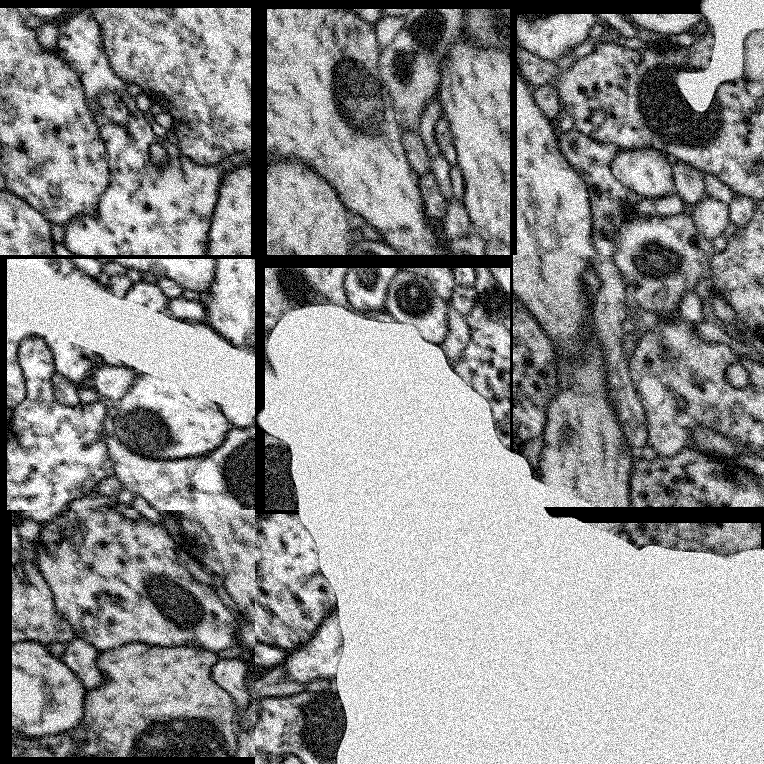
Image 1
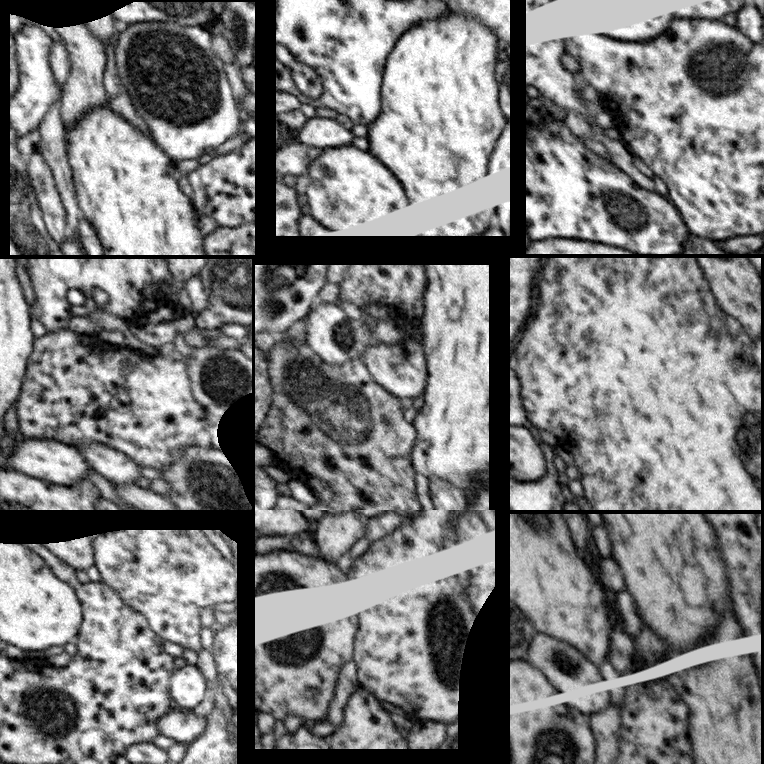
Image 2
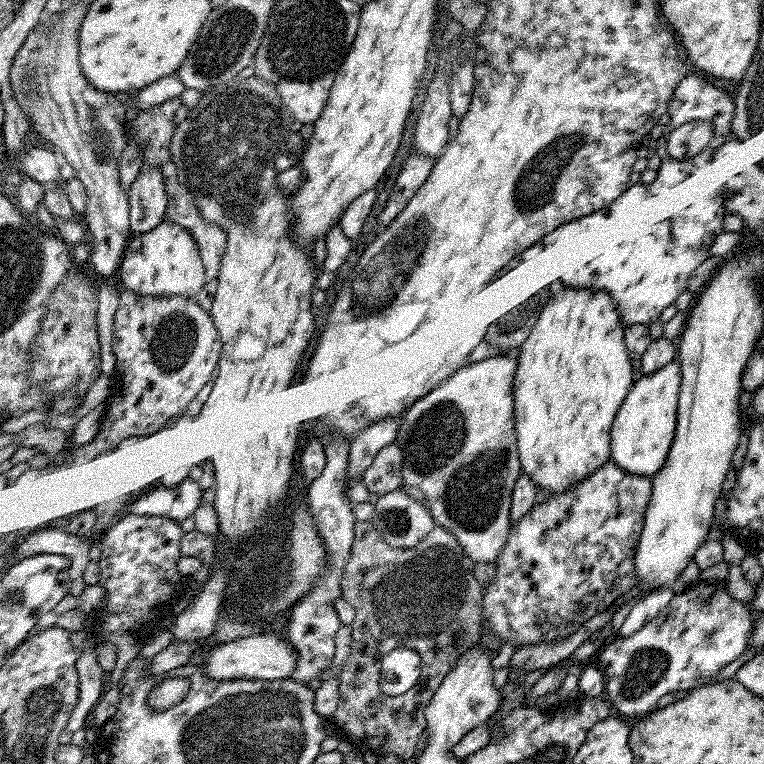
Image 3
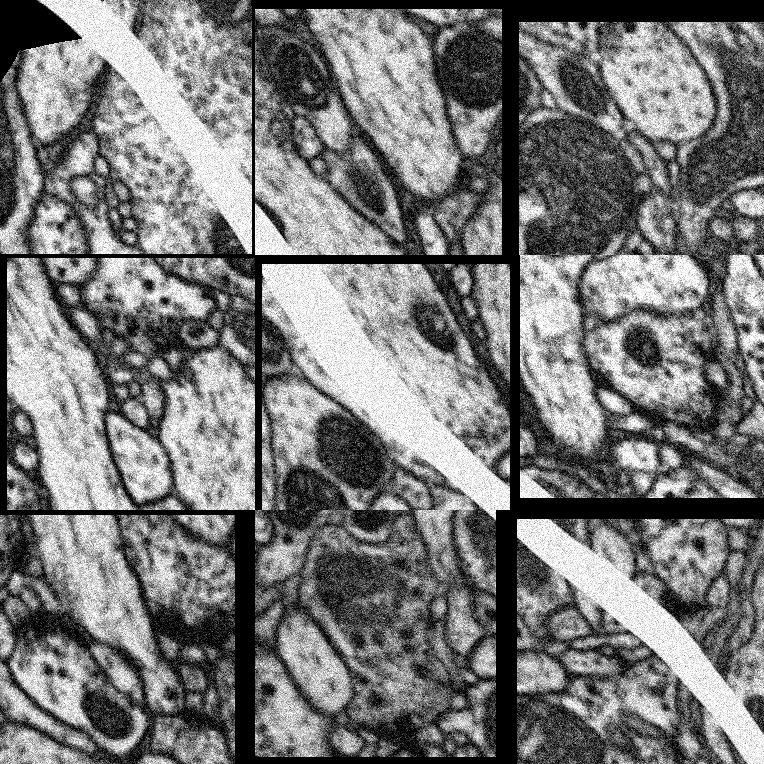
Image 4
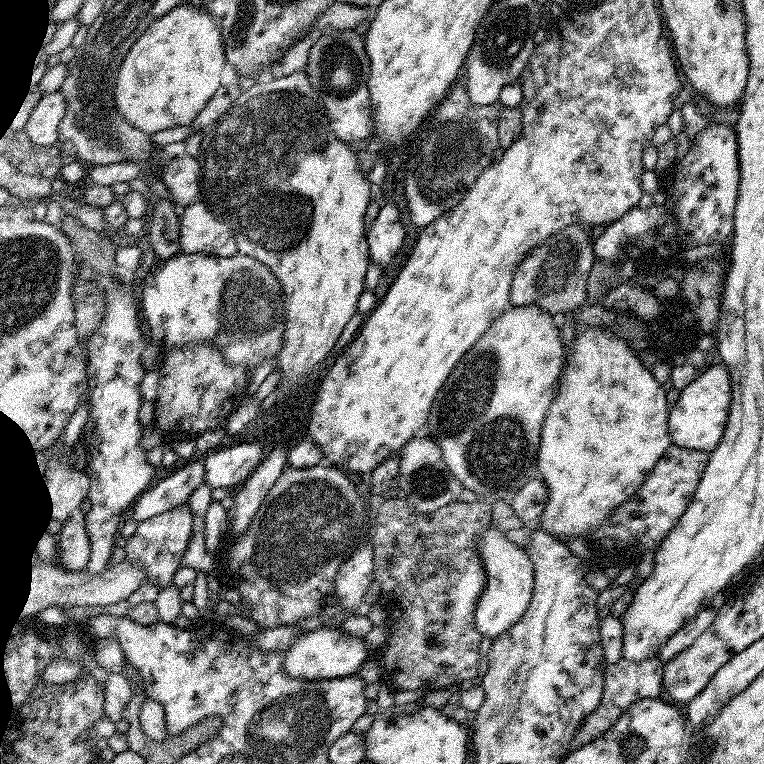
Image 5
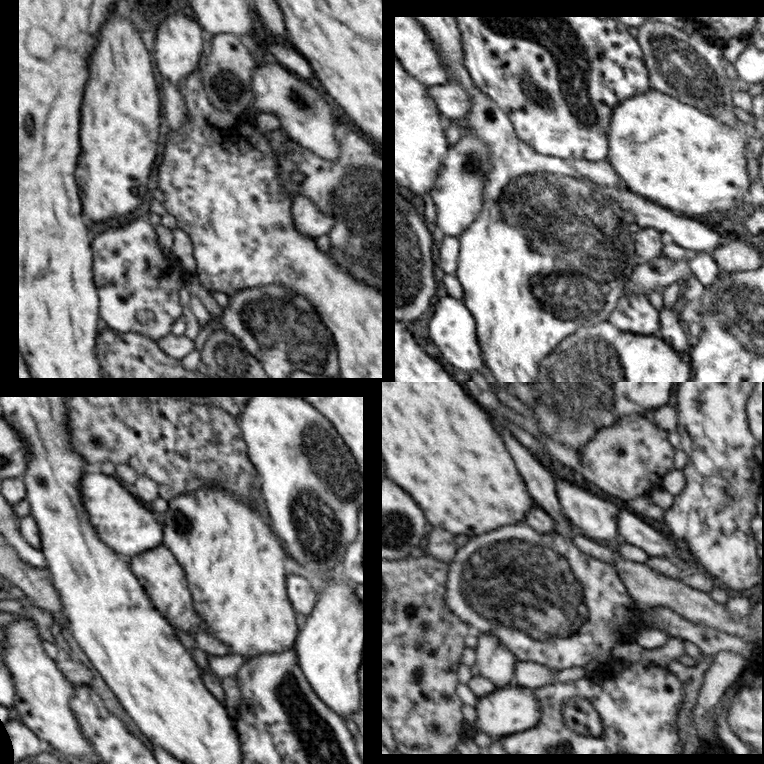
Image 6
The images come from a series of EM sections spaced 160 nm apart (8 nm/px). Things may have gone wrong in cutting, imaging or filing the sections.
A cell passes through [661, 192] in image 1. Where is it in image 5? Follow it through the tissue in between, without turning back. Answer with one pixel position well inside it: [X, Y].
[233, 303]

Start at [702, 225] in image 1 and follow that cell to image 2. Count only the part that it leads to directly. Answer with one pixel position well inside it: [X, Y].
[335, 534]

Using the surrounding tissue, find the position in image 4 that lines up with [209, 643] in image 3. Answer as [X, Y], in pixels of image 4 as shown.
[589, 661]

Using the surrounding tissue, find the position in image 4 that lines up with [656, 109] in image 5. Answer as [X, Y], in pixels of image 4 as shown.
[129, 161]

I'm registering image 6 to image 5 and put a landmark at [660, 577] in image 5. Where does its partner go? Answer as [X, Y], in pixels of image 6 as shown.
[188, 683]

